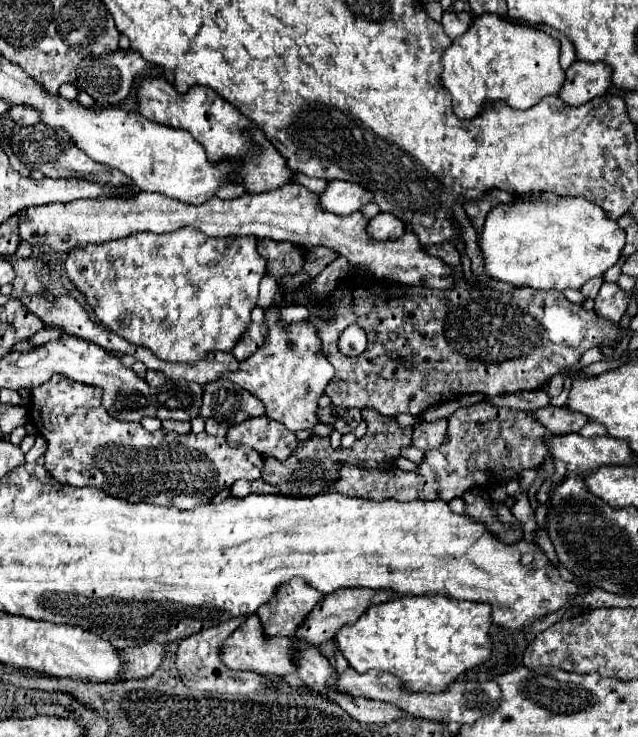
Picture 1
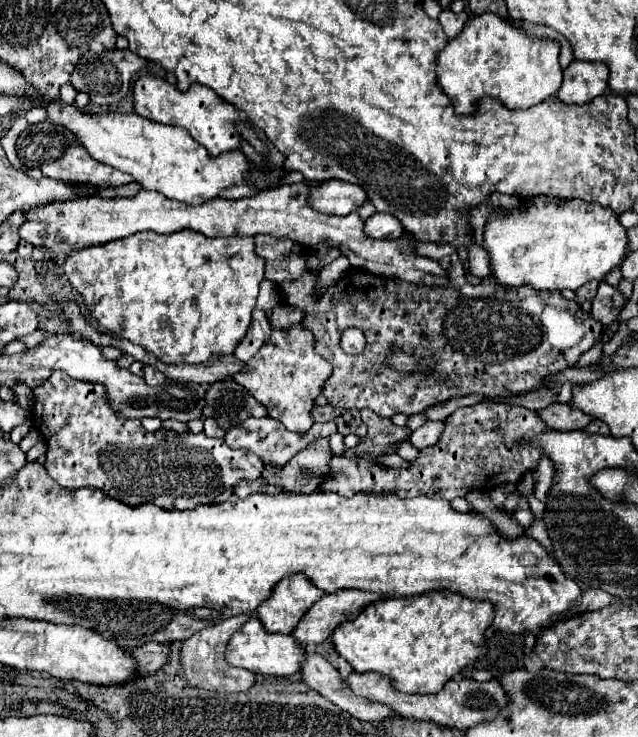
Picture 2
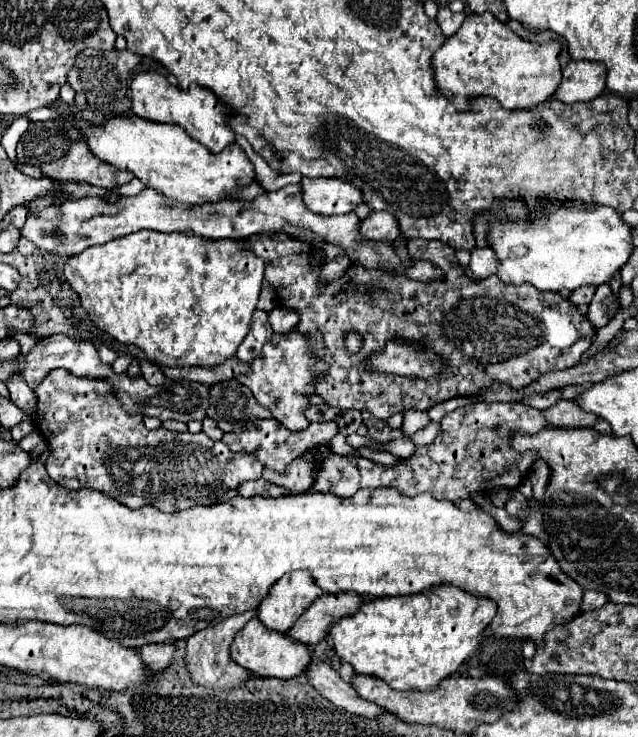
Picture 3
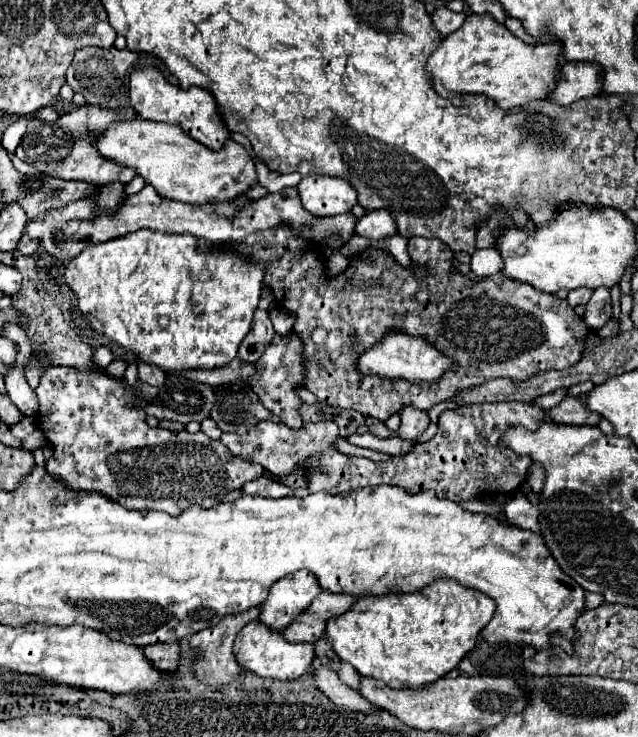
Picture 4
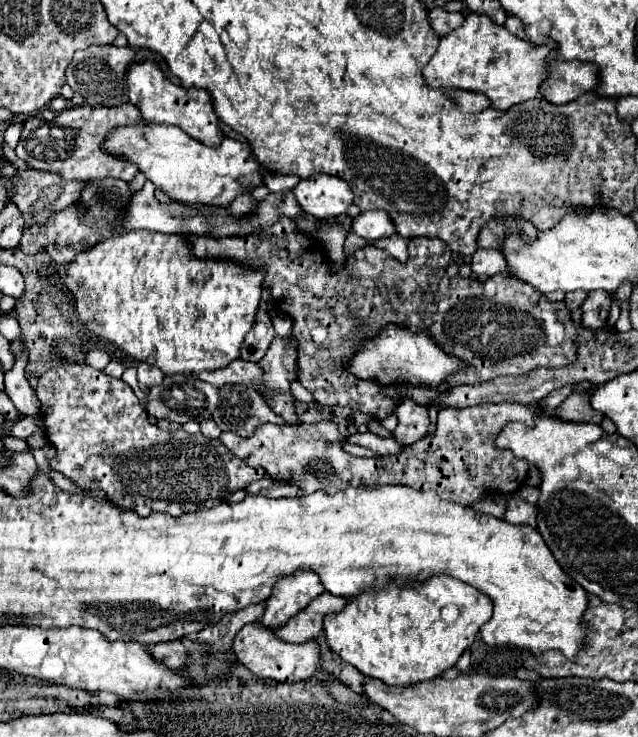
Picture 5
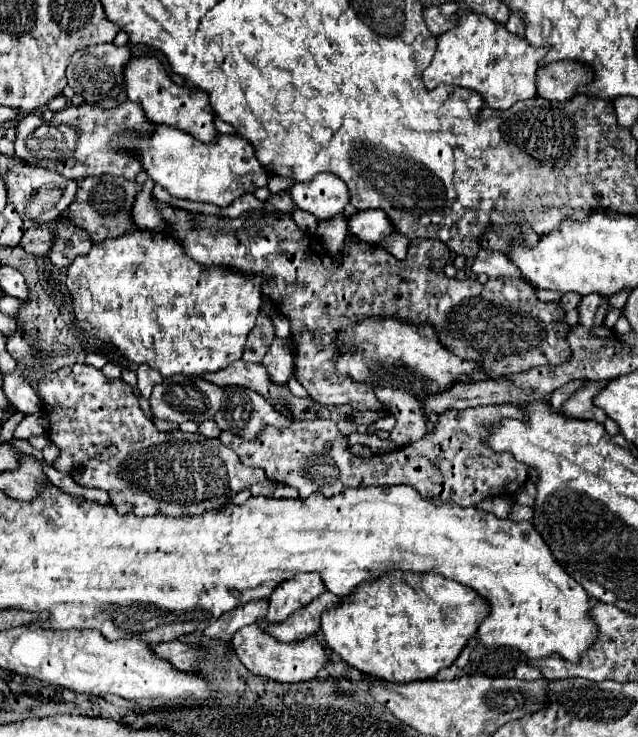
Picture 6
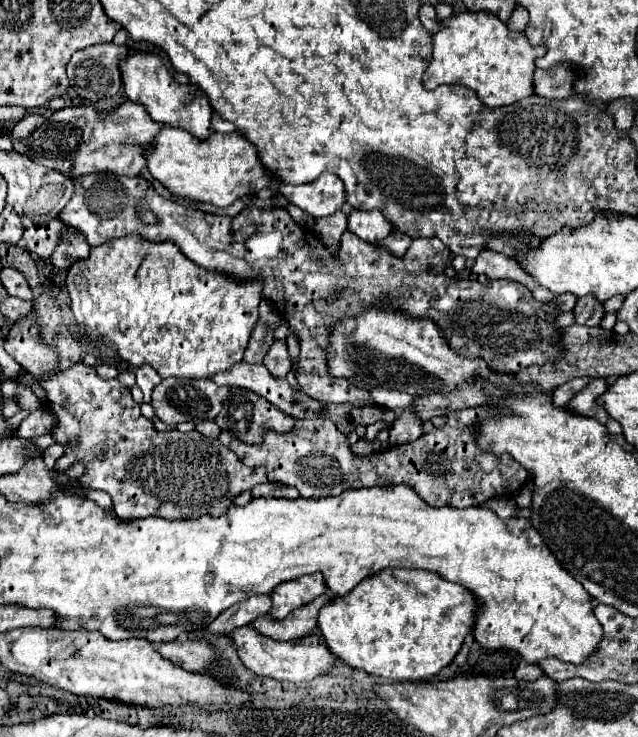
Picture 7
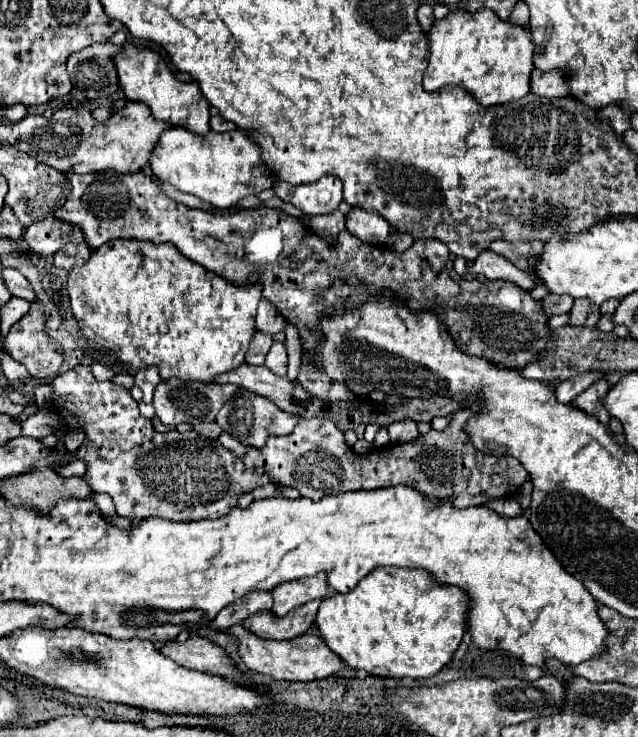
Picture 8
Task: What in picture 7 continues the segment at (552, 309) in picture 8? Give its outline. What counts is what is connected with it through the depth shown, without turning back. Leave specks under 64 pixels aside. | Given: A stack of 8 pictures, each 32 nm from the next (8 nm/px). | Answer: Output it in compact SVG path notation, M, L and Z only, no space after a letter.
M562 294L562 296L558 296L558 298L554 300L554 304L556 304L562 312L570 312L570 310L574 308L576 300L578 300L578 296L572 296L572 294Z

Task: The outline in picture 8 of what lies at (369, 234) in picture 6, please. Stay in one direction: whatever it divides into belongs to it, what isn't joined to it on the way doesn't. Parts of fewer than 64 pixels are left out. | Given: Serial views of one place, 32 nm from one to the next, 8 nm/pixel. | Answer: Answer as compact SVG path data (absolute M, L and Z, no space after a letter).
M352 208L346 216L346 228L364 244L384 244L390 234L390 224L378 212Z

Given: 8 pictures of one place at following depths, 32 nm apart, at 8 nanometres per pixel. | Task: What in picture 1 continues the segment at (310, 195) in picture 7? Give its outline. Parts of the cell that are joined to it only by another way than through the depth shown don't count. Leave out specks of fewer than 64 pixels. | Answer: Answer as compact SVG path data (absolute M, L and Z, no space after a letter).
M332 180L326 192L320 194L320 204L324 204L328 212L336 212L342 216L358 212L362 206L366 206L372 200L374 198L366 188L344 180Z

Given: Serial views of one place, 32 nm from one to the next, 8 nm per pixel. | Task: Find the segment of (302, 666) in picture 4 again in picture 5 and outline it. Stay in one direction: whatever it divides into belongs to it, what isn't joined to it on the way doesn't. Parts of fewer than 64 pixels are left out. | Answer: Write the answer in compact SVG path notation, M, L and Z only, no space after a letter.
M252 622L246 624L234 638L234 654L236 660L252 670L260 678L270 678L270 680L280 680L280 682L296 682L296 680L306 680L318 672L318 662L320 662L320 652L316 640L308 640L302 644L288 644L280 640L270 628L266 628L262 622Z

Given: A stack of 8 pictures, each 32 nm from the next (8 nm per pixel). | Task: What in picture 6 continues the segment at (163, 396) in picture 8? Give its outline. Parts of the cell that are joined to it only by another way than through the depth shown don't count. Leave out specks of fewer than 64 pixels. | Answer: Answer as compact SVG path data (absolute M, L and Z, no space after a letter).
M170 376L170 378L164 378L162 384L154 386L152 396L150 396L150 412L156 418L168 420L168 422L178 422L178 424L188 422L188 420L204 422L204 420L214 418L214 414L220 408L222 396L224 396L222 388L202 380L198 376Z

